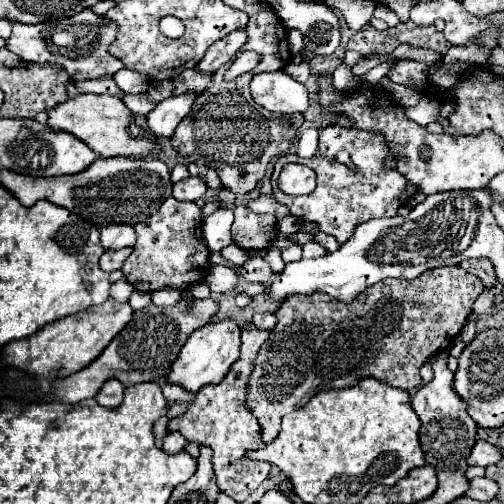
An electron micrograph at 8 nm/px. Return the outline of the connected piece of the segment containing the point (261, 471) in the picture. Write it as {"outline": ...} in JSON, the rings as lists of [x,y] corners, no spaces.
{"outline":[[[252,324],[244,326],[240,358],[230,366],[224,380],[218,386],[200,388],[196,394],[196,400],[192,402],[188,412],[168,422],[168,430],[178,430],[186,440],[212,446],[212,450],[214,450],[212,464],[214,464],[214,472],[216,472],[220,490],[224,494],[232,496],[236,502],[244,502],[268,478],[270,468],[272,468],[268,462],[254,462],[254,460],[246,458],[248,450],[264,446],[262,436],[260,436],[260,424],[246,408],[246,384],[248,384],[248,378],[252,372],[254,358],[268,336],[270,336],[268,330],[258,330]]]}

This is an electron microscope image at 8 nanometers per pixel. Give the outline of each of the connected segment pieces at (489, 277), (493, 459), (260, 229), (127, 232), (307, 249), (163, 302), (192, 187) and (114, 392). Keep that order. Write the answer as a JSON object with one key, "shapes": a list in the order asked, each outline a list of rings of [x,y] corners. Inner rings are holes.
{"shapes":[[[[464,260],[460,264],[466,272],[472,272],[474,276],[478,276],[486,286],[494,286],[496,282],[496,274],[494,274],[494,266],[488,260]]],[[[478,440],[468,456],[468,464],[470,466],[490,466],[490,464],[496,464],[500,460],[500,450],[496,450],[492,444],[484,442],[484,440]]],[[[246,206],[234,208],[232,240],[242,250],[266,250],[276,240],[276,216],[254,214]]],[[[108,226],[100,230],[100,244],[104,250],[120,250],[132,246],[136,240],[132,226]]],[[[306,242],[304,246],[302,246],[302,258],[318,258],[318,256],[324,256],[324,254],[328,254],[328,250],[322,246],[322,244],[318,244],[318,242]]],[[[164,288],[164,292],[152,292],[152,302],[158,306],[176,306],[180,302],[180,294],[182,292],[168,292],[168,288]]],[[[184,178],[184,180],[180,180],[180,182],[176,182],[174,186],[172,186],[172,196],[176,198],[176,200],[190,200],[190,202],[196,202],[196,200],[200,200],[204,194],[206,194],[206,184],[204,184],[204,180],[200,180],[200,178]]],[[[110,378],[102,384],[100,392],[96,394],[96,400],[98,400],[98,404],[102,404],[106,408],[114,408],[114,406],[122,404],[122,392],[124,392],[122,382],[118,378]]]]}

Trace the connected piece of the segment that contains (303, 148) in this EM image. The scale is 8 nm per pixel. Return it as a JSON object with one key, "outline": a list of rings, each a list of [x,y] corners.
{"outline":[[[318,129],[304,130],[300,140],[298,140],[298,154],[302,158],[310,158],[310,156],[314,156],[316,146],[318,146]]]}

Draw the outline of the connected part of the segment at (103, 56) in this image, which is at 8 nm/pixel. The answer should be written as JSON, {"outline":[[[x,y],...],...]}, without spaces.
{"outline":[[[84,10],[72,18],[48,20],[44,24],[20,24],[12,22],[12,36],[6,42],[6,48],[20,56],[24,62],[52,62],[60,64],[74,80],[92,80],[106,74],[116,74],[124,68],[122,60],[110,54],[110,44],[118,36],[118,26],[112,20],[106,20],[102,14]]]}

